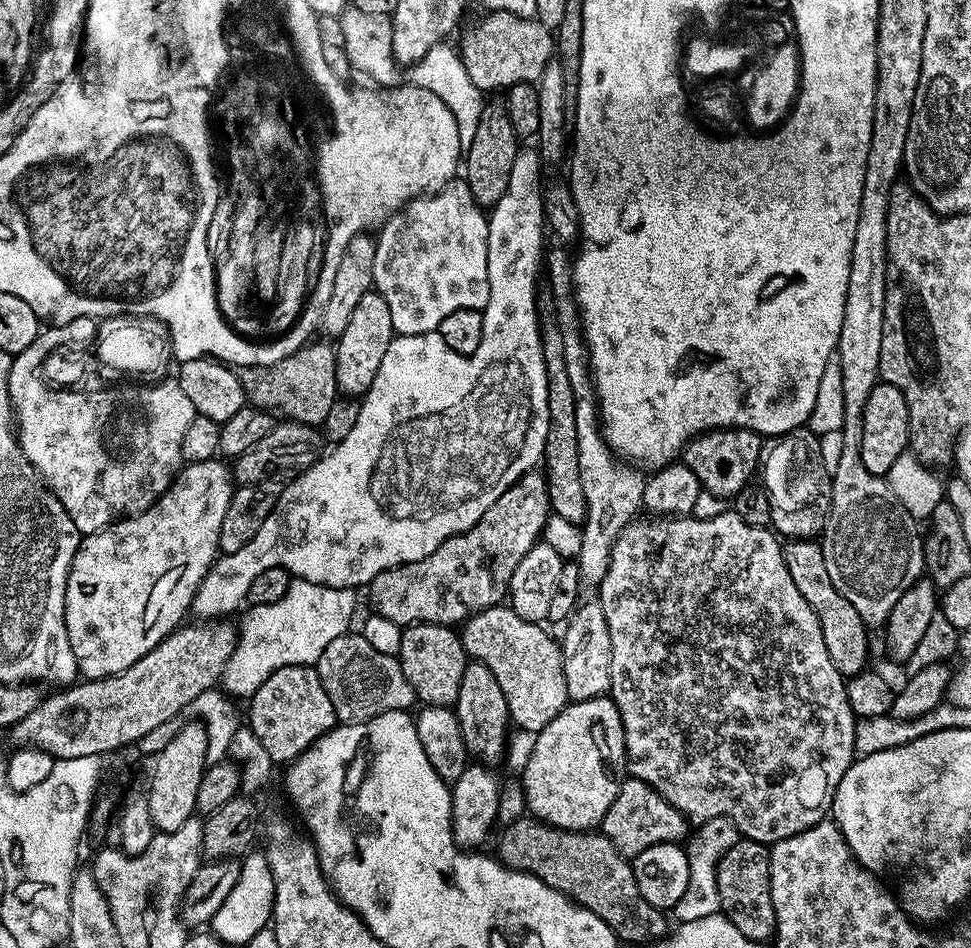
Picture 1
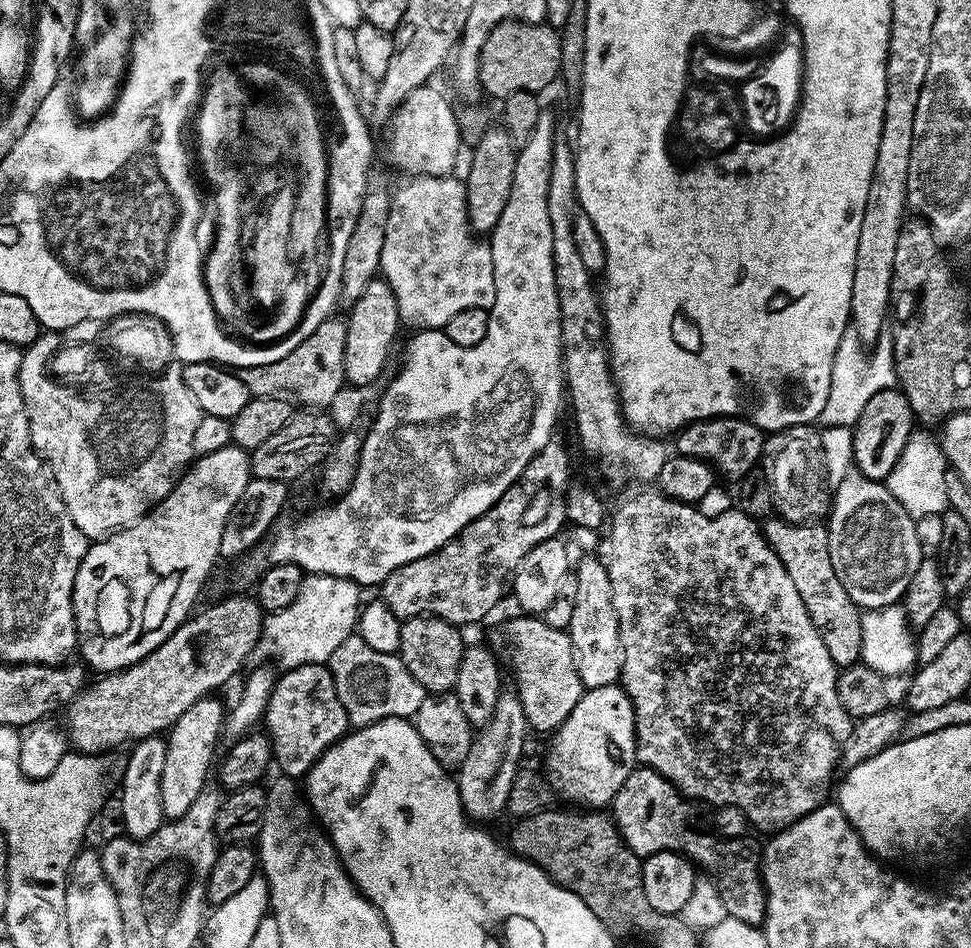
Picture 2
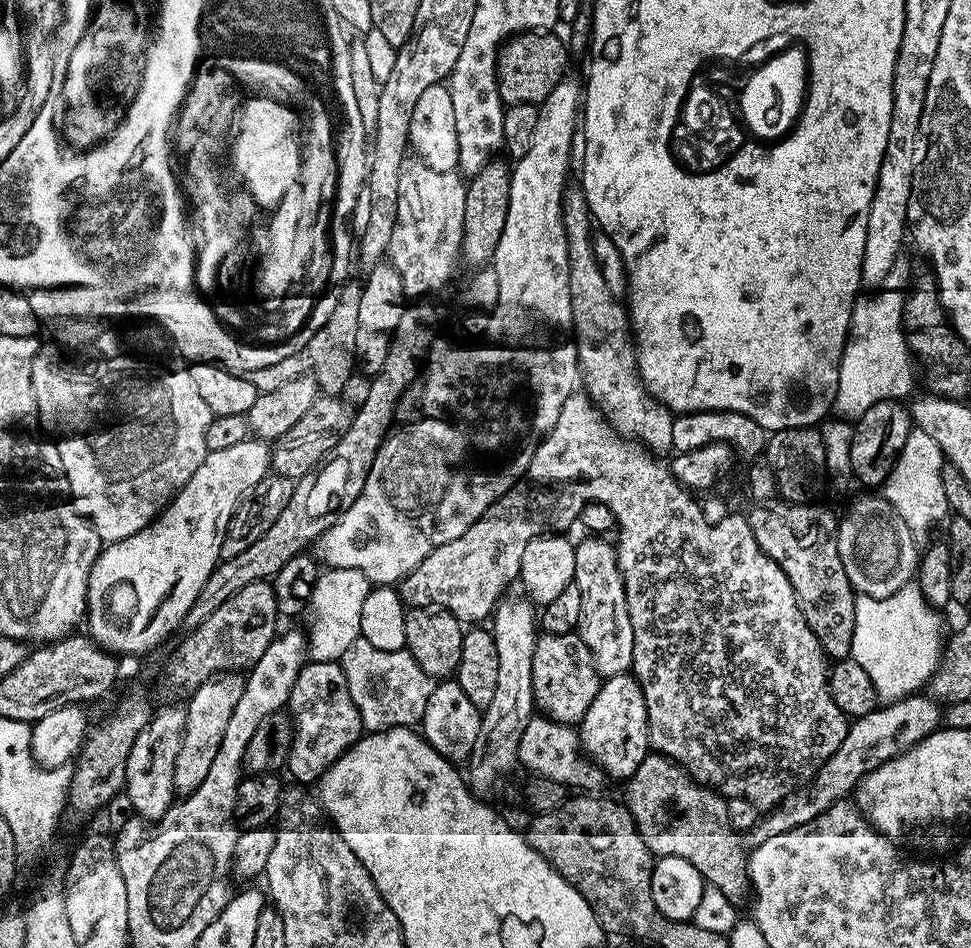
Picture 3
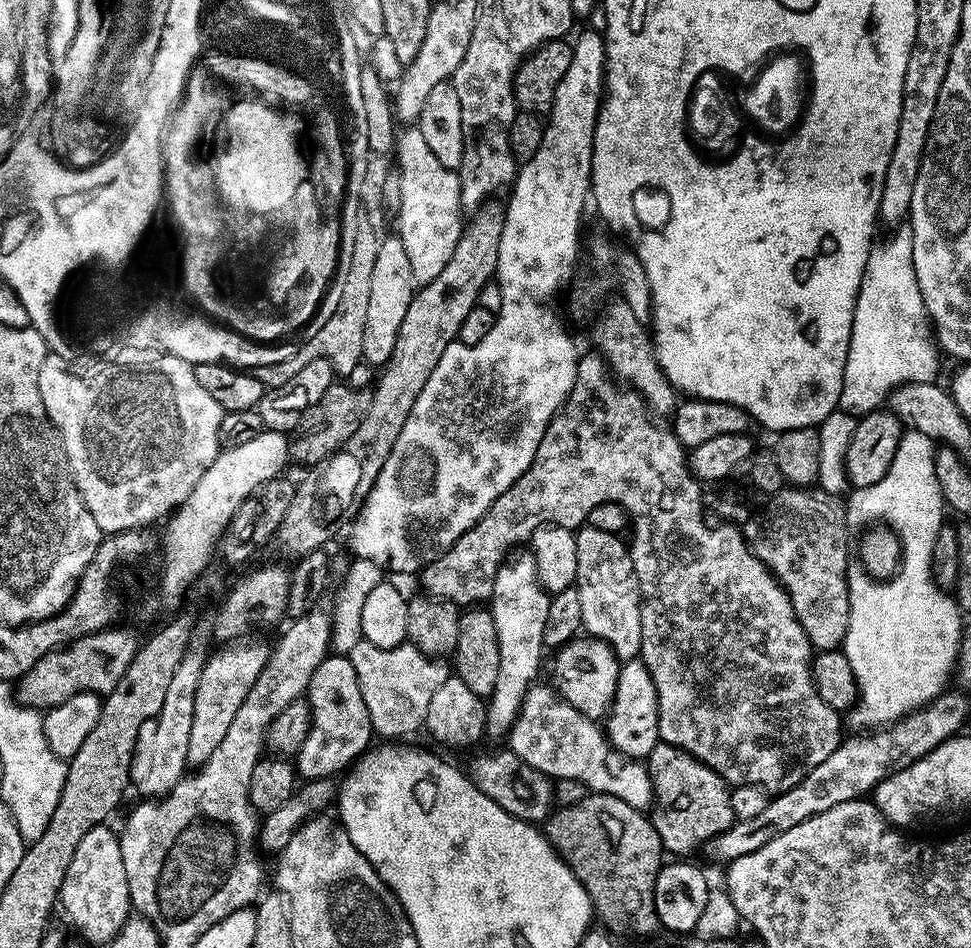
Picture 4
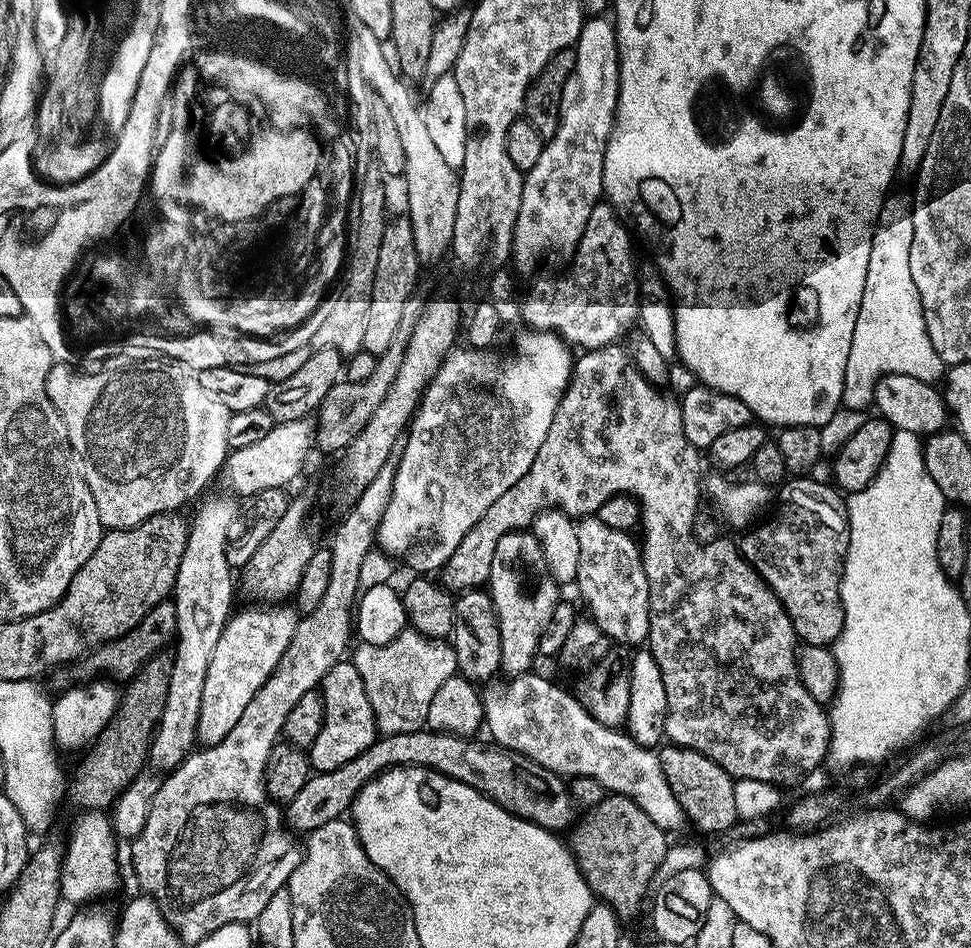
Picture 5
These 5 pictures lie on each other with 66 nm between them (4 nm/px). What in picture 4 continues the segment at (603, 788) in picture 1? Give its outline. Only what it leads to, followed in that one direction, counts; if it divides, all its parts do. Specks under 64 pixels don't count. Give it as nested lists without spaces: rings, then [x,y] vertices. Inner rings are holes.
[[[639,658],[621,663],[616,697],[612,699],[612,707],[609,708],[606,717],[606,735],[608,743],[629,760],[643,761],[650,754],[650,750],[654,750],[654,746],[661,743],[658,734],[658,698],[654,690],[654,678],[650,678],[650,670],[646,670],[644,661]]]

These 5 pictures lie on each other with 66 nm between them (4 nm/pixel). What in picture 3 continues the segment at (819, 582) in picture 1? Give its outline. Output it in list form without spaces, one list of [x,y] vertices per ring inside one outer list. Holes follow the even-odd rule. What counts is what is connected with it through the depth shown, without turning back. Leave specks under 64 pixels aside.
[[[777,498],[766,504],[756,504],[753,512],[747,513],[746,519],[758,546],[762,546],[764,553],[774,558],[778,566],[782,566],[782,574],[790,578],[790,586],[802,610],[802,618],[806,618],[806,626],[810,626],[814,638],[818,638],[825,657],[838,661],[852,655],[857,593],[852,591],[850,578],[846,578],[846,570],[842,570],[842,558],[838,554],[836,541],[837,513],[832,513],[828,508],[819,508],[818,505],[816,502],[789,504],[787,500]]]

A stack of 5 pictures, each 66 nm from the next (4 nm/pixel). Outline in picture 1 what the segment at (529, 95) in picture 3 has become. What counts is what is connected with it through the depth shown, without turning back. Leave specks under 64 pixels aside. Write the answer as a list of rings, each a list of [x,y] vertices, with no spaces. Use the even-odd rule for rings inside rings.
[[[488,12],[485,17],[481,24],[466,29],[464,37],[461,38],[460,44],[458,43],[460,61],[466,68],[466,74],[470,74],[470,82],[485,94],[496,92],[499,88],[507,90],[513,88],[515,84],[536,84],[546,66],[553,63],[554,32],[537,18],[515,16],[509,12]]]

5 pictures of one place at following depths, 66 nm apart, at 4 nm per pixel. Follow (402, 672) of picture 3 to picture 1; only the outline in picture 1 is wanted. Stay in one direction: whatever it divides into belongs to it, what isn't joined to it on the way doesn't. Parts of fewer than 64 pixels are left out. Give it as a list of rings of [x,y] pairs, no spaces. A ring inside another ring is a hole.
[[[345,634],[334,638],[326,650],[317,658],[314,665],[316,673],[322,678],[322,686],[326,686],[326,694],[330,694],[330,702],[334,702],[334,714],[337,721],[343,724],[365,724],[370,718],[387,712],[402,712],[411,709],[414,704],[414,693],[410,682],[406,682],[406,674],[402,674],[402,666],[396,656],[387,656],[367,642],[363,634]]]

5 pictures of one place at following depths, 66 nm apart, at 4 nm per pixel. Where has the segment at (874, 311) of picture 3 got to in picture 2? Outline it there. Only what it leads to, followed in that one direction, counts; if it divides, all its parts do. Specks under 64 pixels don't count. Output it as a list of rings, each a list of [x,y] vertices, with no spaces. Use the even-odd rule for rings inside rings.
[[[845,334],[838,342],[838,350],[834,354],[834,370],[830,370],[830,394],[826,397],[826,406],[822,406],[819,423],[823,427],[852,428],[858,422],[862,410],[866,410],[866,402],[887,388],[897,387],[896,363],[892,353],[891,339],[881,338],[876,341],[869,356],[864,356],[865,349],[860,337]]]

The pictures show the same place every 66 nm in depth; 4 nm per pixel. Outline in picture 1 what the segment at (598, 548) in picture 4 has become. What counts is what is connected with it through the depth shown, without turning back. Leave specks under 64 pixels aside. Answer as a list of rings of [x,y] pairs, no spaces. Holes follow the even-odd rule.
[[[599,599],[586,600],[571,613],[566,624],[568,629],[564,632],[564,640],[562,636],[564,677],[568,687],[568,698],[572,702],[603,696],[612,686],[610,626],[606,626],[606,614],[602,610]]]

